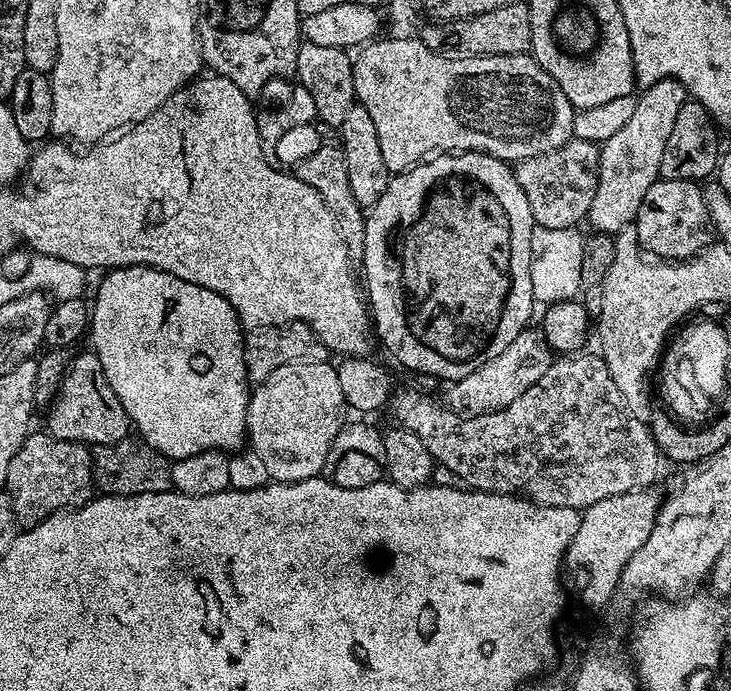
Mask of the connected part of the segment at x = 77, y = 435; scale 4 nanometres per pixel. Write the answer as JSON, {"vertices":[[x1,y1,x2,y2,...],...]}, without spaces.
{"vertices":[[85,350,81,356,72,356,60,387,51,401,52,413,48,416,47,431,54,438,77,440,85,446,113,444,130,435,130,421,118,394,110,390,102,362,98,362,95,352]]}

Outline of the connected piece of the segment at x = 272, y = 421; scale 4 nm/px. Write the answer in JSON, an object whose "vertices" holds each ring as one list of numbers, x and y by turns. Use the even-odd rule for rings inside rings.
{"vertices":[[319,360,305,364,287,364,278,366,258,385,251,389,248,398,248,426,246,440,256,451,260,464,269,472,271,479,277,484,293,484,309,480,320,474,326,462,330,446,346,421,346,405,342,396,338,374,331,363]]}

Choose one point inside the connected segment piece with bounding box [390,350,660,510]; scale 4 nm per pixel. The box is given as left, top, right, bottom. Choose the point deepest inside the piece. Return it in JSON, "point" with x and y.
{"point":[570,441]}

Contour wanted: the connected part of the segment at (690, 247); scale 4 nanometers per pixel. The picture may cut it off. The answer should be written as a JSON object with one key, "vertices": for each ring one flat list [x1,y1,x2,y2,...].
{"vertices":[[656,180,634,221,636,237,646,252,653,252,657,258,683,262,709,247,714,229,708,219,706,202,701,185,695,180]]}

